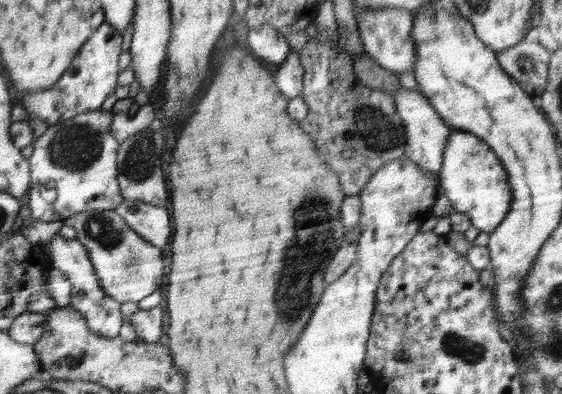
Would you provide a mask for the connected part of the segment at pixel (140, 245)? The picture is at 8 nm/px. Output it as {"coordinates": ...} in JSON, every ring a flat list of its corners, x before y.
{"coordinates":[[114,210,81,211,66,218,64,223,76,229,75,239,86,247,101,287,119,304,139,302,160,288,164,277,162,249,132,230,122,215]]}

